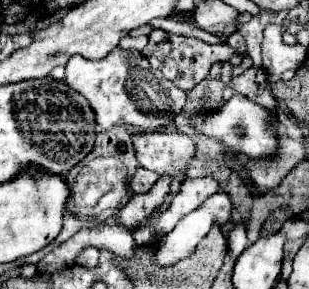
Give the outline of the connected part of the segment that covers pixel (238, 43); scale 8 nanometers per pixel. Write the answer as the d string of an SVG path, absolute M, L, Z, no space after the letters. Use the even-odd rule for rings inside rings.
M238 32L228 34L226 44L228 44L228 46L232 46L240 56L244 56L244 54L246 54L246 44L244 44L244 36L242 36L242 34L238 34Z

